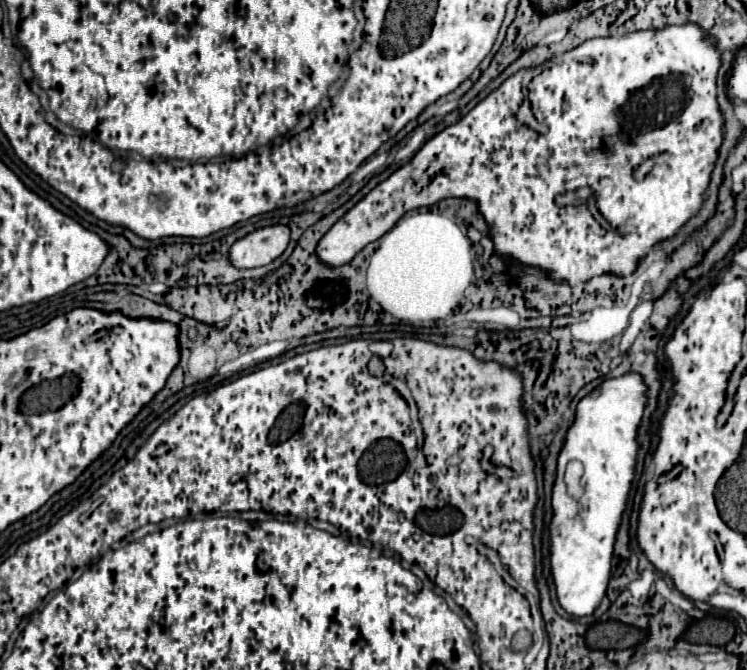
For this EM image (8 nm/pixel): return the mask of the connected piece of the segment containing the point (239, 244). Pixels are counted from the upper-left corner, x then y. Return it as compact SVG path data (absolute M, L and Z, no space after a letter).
M275 224L259 228L245 238L237 240L229 250L229 260L239 270L265 266L279 258L289 244L289 228Z

